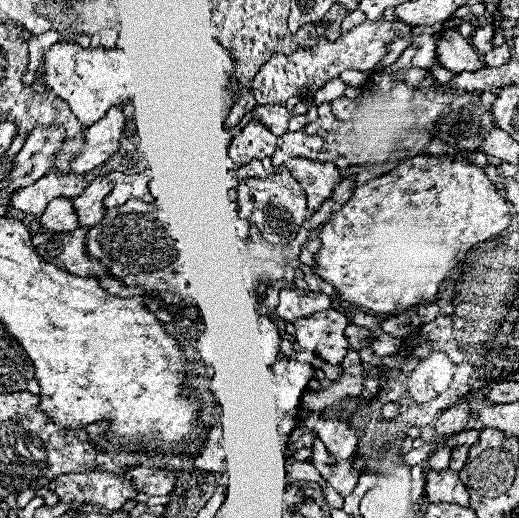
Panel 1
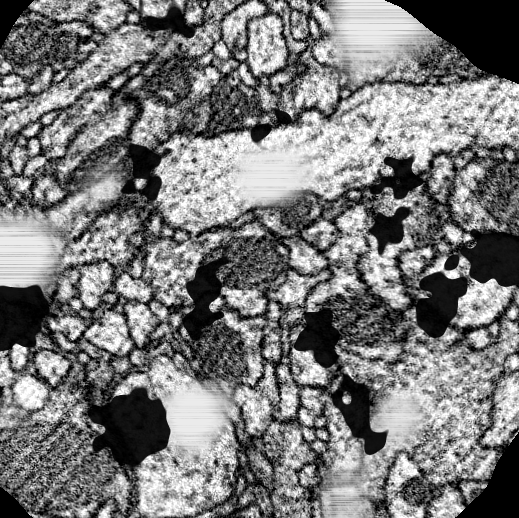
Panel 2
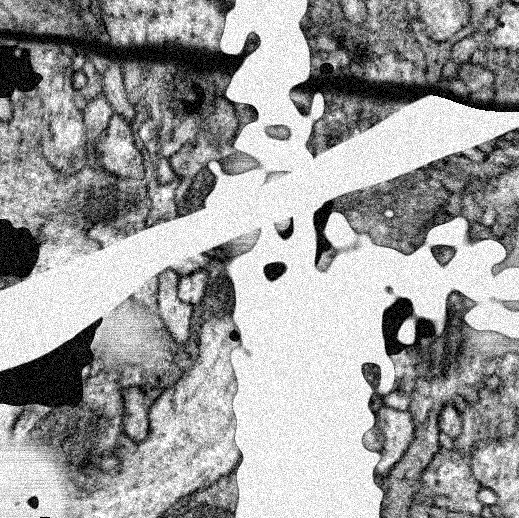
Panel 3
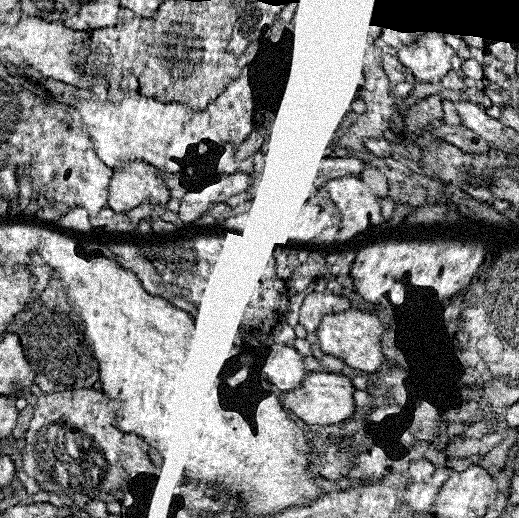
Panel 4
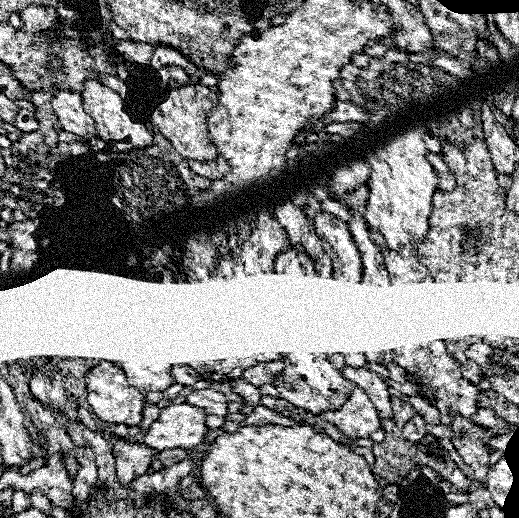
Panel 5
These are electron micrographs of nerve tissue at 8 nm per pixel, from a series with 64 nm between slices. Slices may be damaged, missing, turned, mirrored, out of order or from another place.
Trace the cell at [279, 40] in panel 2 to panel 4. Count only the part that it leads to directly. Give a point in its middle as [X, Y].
[4, 372]

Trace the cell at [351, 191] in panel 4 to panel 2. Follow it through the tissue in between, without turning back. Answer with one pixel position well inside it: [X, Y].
[256, 407]

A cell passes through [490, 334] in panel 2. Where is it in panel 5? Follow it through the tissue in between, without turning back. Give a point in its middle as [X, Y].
[445, 176]

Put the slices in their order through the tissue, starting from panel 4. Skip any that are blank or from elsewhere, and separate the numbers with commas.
4, 5, 1, 3, 2

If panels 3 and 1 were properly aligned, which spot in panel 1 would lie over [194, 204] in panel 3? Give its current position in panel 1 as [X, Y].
[119, 222]

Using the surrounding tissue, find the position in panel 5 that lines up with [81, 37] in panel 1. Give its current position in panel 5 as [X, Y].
[441, 136]

